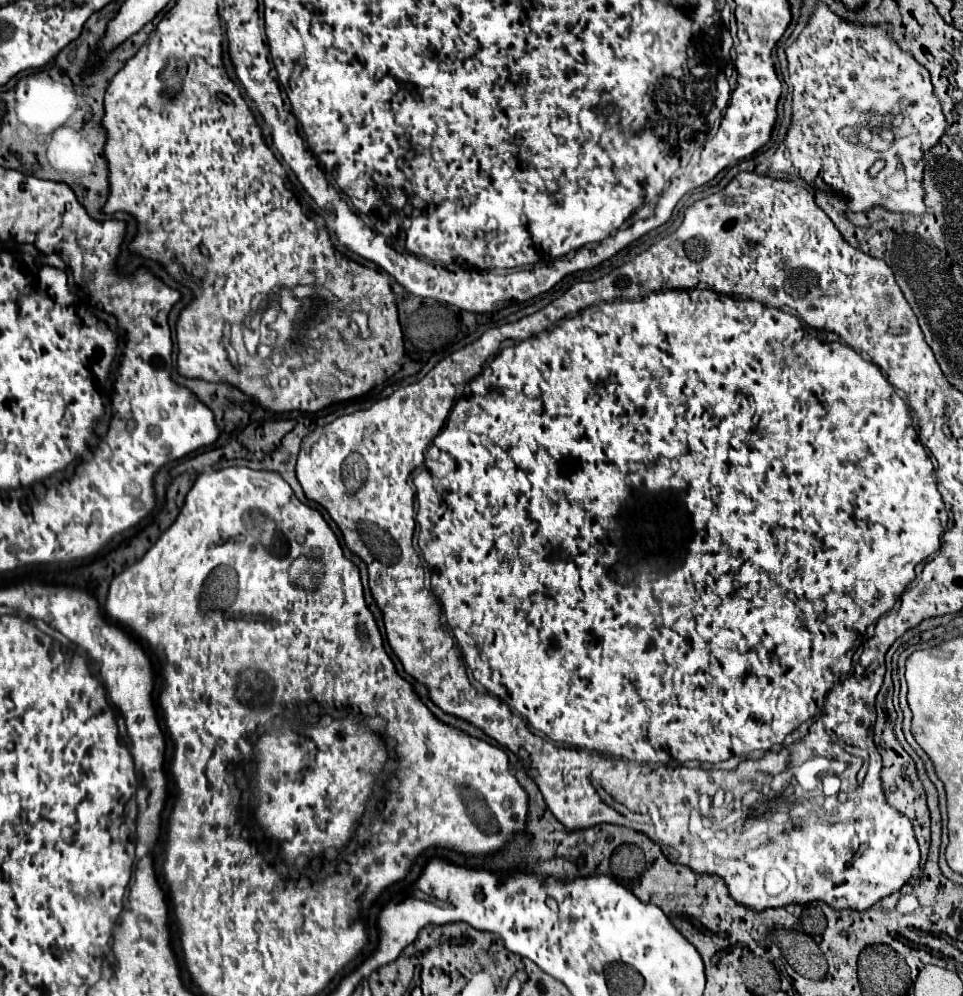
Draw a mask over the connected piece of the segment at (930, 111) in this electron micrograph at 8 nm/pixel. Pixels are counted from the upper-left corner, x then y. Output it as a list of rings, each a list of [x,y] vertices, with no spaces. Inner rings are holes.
[[[818,4],[798,40],[786,48],[786,56],[792,82],[792,126],[788,138],[770,158],[770,170],[800,176],[814,188],[832,188],[850,202],[848,206],[854,212],[882,204],[892,212],[924,214],[922,154],[932,148],[946,130],[940,102],[932,94],[928,70],[908,52],[900,50],[898,44],[888,38],[886,28],[854,26],[838,18],[826,4]],[[846,126],[856,128],[856,136],[844,138]],[[876,160],[882,160],[884,168],[876,176],[870,176],[870,168]]]

